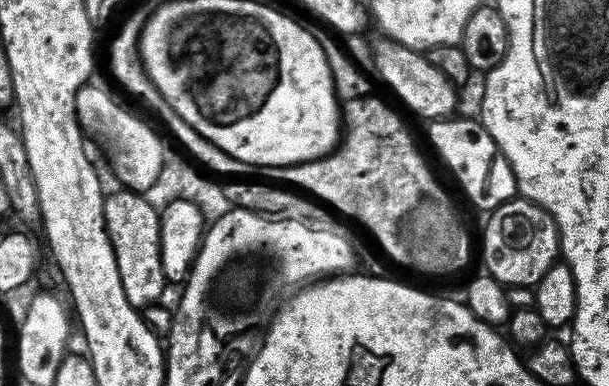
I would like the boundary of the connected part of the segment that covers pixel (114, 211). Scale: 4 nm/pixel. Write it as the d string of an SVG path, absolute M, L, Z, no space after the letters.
M120 191L105 197L105 229L109 233L109 242L115 255L115 263L119 267L119 279L123 283L123 291L127 299L135 307L149 305L161 297L167 288L165 272L161 266L161 218L158 206L148 201L148 196L137 191Z

